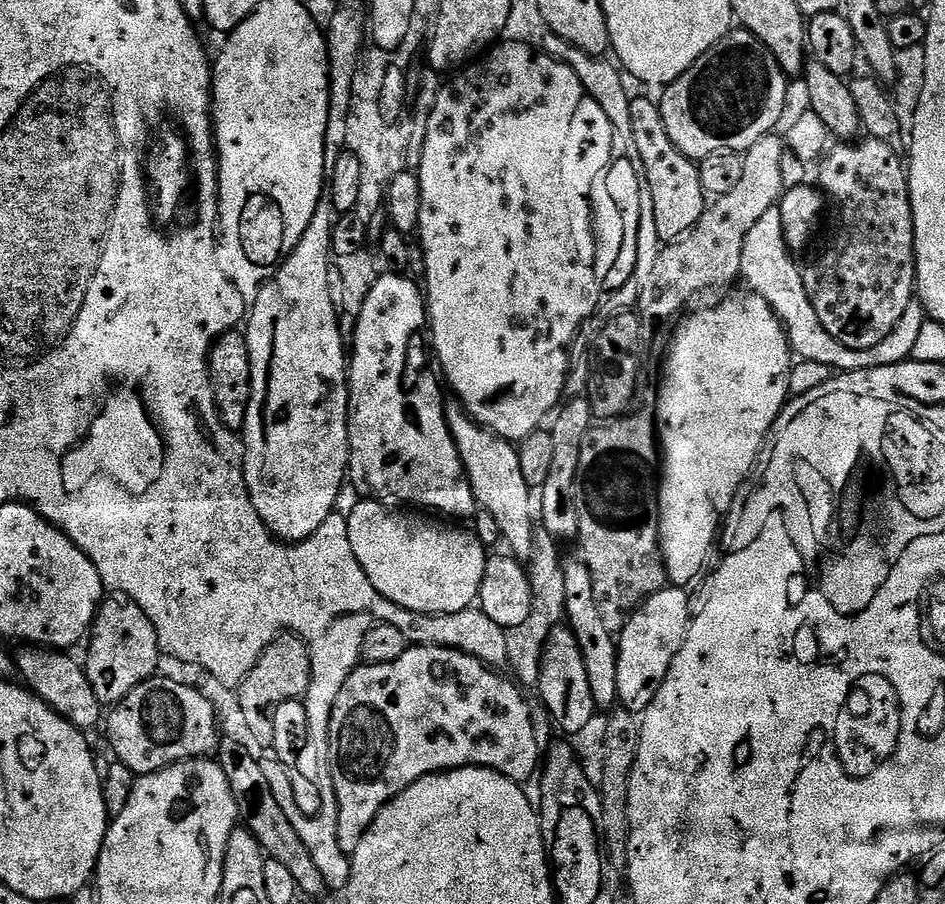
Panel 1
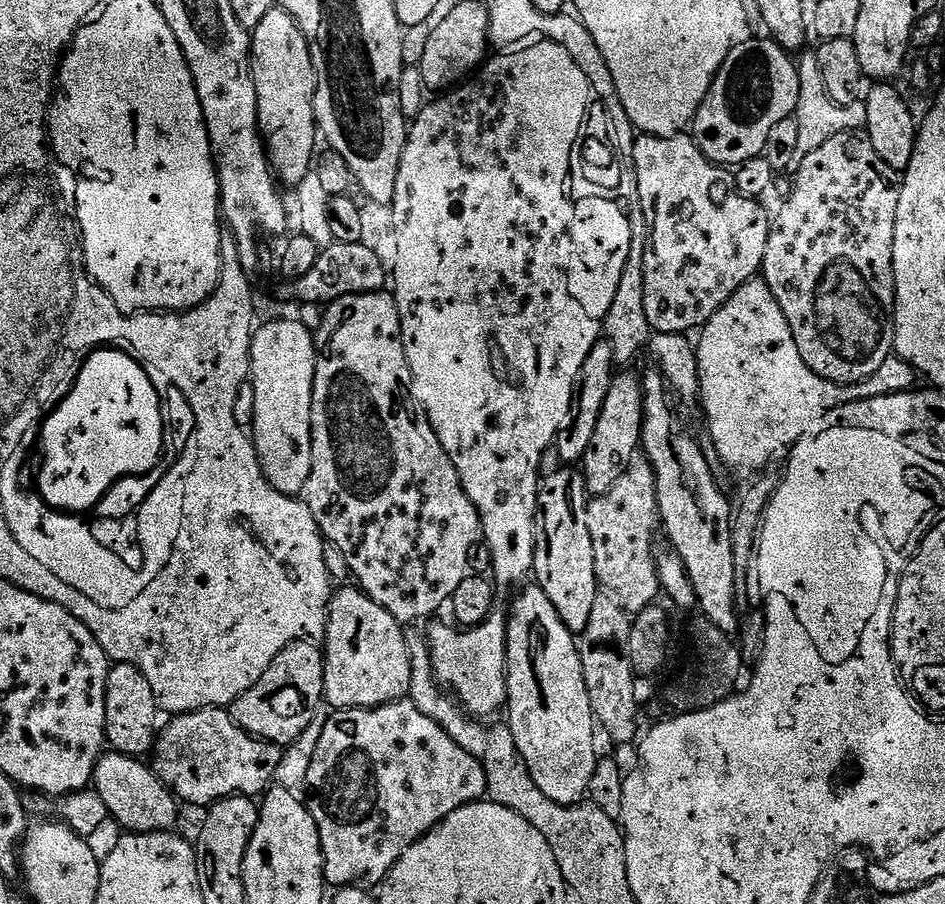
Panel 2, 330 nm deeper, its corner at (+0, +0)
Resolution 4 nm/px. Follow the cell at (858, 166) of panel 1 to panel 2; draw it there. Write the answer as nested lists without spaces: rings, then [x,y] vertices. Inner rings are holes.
[[[851,131],[837,134],[836,137],[830,138],[809,154],[801,163],[801,169],[798,170],[794,177],[796,185],[792,188],[792,193],[788,196],[788,201],[780,208],[780,213],[775,213],[774,219],[771,221],[772,233],[768,236],[768,245],[766,246],[766,258],[764,259],[764,267],[762,269],[763,279],[767,280],[768,285],[772,288],[774,298],[778,302],[778,306],[782,306],[782,314],[786,314],[786,322],[790,322],[790,330],[794,334],[794,342],[798,342],[798,350],[802,354],[802,358],[806,362],[806,366],[810,366],[810,370],[814,370],[814,374],[818,374],[822,378],[826,378],[835,384],[857,384],[859,380],[870,378],[870,374],[874,374],[882,366],[882,362],[886,362],[888,356],[893,355],[896,347],[896,279],[894,278],[894,226],[898,218],[898,198],[900,197],[900,185],[902,183],[901,173],[894,171],[890,166],[886,166],[886,162],[882,162],[882,158],[878,158],[878,150],[874,150],[874,146],[870,142],[867,131]]]

